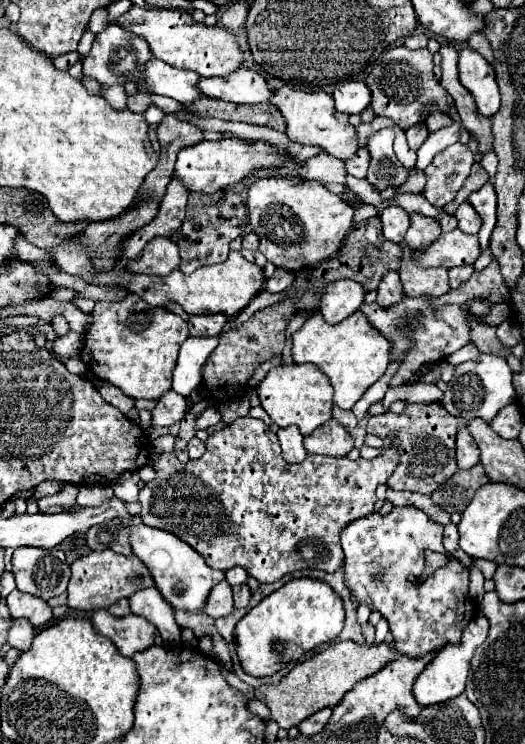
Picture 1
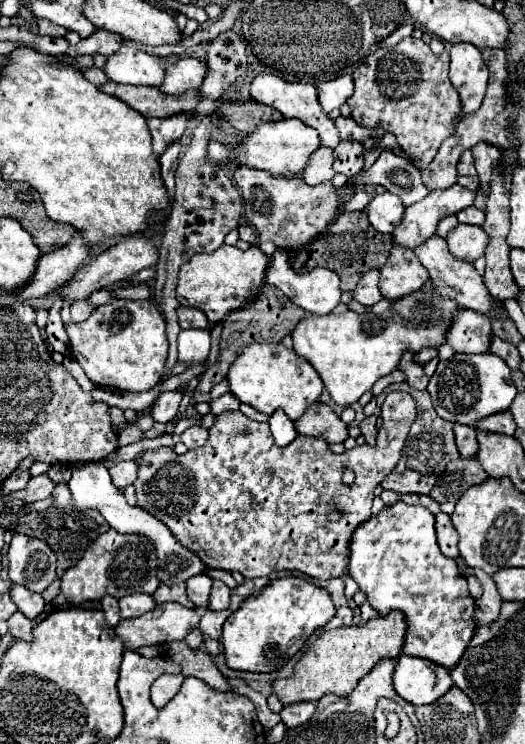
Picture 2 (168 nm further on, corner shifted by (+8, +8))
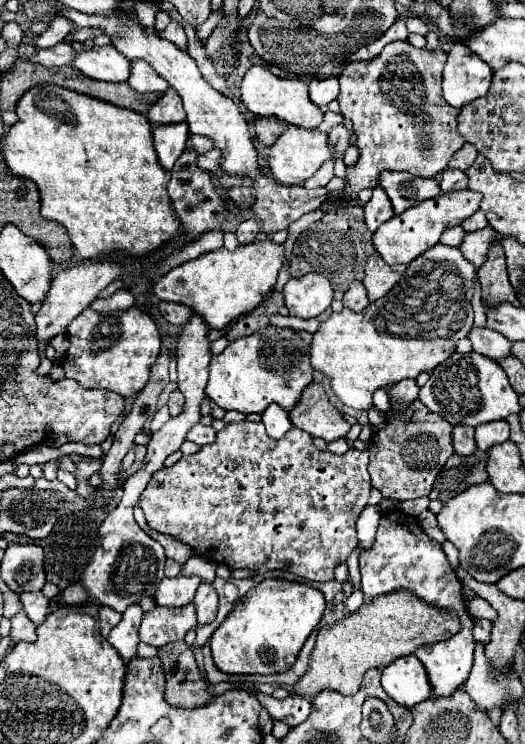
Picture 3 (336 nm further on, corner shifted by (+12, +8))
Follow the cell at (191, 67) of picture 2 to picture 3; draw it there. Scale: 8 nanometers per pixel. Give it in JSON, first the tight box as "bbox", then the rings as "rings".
{"bbox":[128,60,168,92],"rings":[[[144,60],[130,62],[128,84],[136,92],[166,92],[168,90],[168,82],[154,68],[150,68]]]}

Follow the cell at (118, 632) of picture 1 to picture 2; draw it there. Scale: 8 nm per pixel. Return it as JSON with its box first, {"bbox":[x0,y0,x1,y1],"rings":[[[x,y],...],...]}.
{"bbox":[114,602,204,650],"rings":[[[164,602],[164,604],[158,604],[154,610],[146,612],[144,616],[138,616],[138,618],[132,618],[132,620],[120,620],[118,626],[114,628],[114,632],[116,632],[116,636],[120,636],[120,640],[124,642],[124,646],[128,650],[138,650],[138,648],[150,646],[150,644],[184,640],[184,636],[192,628],[198,628],[198,622],[200,622],[202,614],[204,614],[202,608],[190,610],[190,608],[184,608],[176,602]]]}

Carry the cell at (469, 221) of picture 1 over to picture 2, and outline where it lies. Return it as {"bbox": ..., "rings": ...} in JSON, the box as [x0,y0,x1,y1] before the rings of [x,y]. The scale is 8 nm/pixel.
{"bbox":[456,206,484,226],"rings":[[[468,206],[468,208],[460,210],[456,214],[456,218],[458,218],[458,222],[464,222],[464,224],[478,224],[478,226],[484,224],[484,212],[478,210],[476,206]]]}

